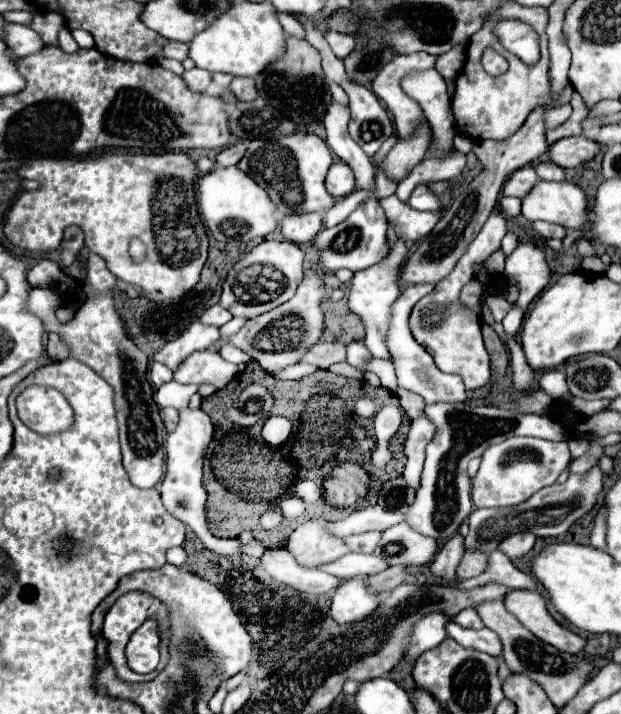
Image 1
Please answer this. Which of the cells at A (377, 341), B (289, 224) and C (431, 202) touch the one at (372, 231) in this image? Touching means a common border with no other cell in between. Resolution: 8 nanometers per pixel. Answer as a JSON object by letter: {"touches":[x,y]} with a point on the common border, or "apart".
{"A":{"touches":[372,264]},"B":{"touches":[314,236]},"C":"apart"}

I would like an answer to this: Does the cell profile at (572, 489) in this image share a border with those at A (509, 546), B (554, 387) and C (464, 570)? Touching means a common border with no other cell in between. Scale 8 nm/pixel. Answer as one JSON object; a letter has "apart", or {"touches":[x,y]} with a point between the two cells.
{"A":{"touches":[516,532]},"B":"apart","C":{"touches":[477,549]}}

